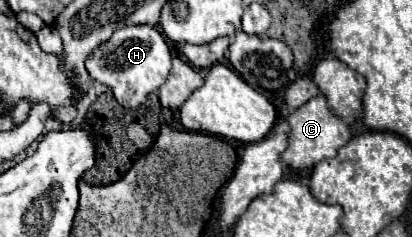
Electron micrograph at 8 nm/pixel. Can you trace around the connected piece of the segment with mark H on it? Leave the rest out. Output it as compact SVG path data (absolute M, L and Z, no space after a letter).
M129 26L113 32L113 36L97 46L85 60L85 68L89 76L101 82L113 98L129 110L137 110L151 92L159 90L159 86L167 80L171 72L171 52L163 38L163 34L153 26Z

